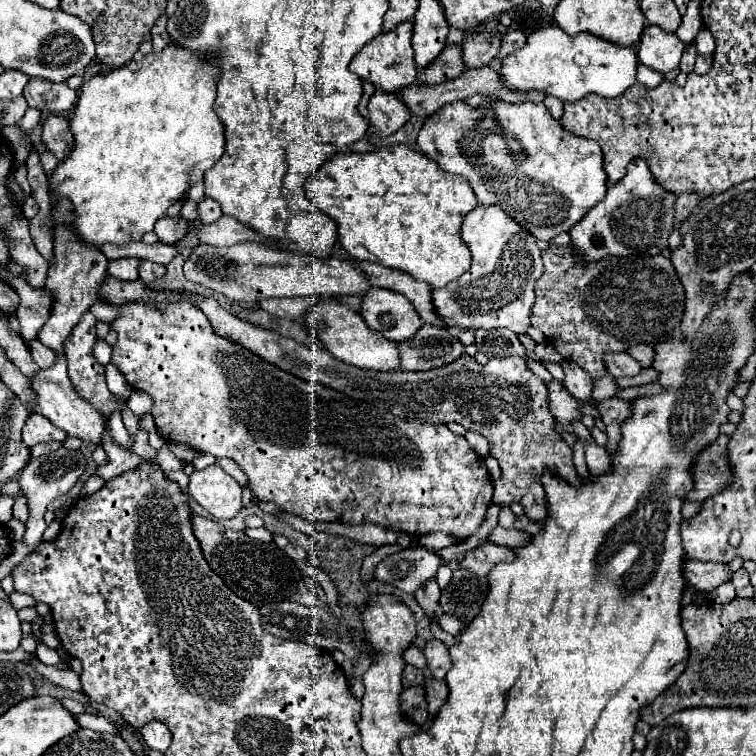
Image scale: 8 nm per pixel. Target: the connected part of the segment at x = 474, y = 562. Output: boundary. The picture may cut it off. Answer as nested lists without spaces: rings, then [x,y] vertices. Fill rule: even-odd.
[[[485,541],[481,543],[479,547],[471,549],[465,553],[465,559],[459,563],[459,571],[453,573],[453,581],[451,585],[441,593],[441,609],[445,613],[451,613],[451,615],[457,615],[459,619],[461,617],[467,617],[467,619],[473,619],[481,605],[483,605],[483,599],[487,597],[487,591],[489,591],[489,583],[487,583],[487,575],[489,571],[497,565],[497,563],[503,563],[503,561],[513,561],[515,559],[515,549],[511,547],[503,547],[503,545],[495,545],[491,541]]]

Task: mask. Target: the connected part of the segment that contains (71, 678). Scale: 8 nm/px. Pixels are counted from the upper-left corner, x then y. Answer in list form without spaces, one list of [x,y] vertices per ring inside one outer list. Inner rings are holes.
[[[27,659],[25,661],[29,667],[33,667],[43,679],[55,683],[55,685],[61,685],[61,687],[67,687],[71,691],[81,691],[81,685],[79,685],[79,675],[71,671],[71,667],[63,667],[63,665],[55,665],[55,667],[49,667],[49,665],[43,665],[39,663],[37,659]]]

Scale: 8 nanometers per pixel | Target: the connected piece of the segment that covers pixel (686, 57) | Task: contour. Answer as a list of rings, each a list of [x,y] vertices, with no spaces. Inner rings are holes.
[[[689,45],[681,57],[681,63],[679,63],[679,69],[689,75],[693,71],[693,65],[695,65],[695,59],[697,59],[697,53],[695,53],[695,45]]]

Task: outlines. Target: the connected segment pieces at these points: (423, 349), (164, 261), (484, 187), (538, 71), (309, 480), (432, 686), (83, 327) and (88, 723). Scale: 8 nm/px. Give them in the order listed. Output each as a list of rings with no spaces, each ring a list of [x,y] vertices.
[[[423,325],[415,337],[399,343],[401,367],[405,371],[427,371],[459,359],[465,351],[465,345],[455,339],[431,339],[429,333],[447,333],[437,325]]]
[[[161,242],[154,244],[145,243],[129,243],[125,247],[115,247],[115,245],[107,245],[107,249],[103,249],[107,259],[119,259],[119,257],[137,257],[137,259],[149,259],[160,265],[167,266],[178,254],[174,245],[166,245]]]
[[[455,101],[441,107],[423,123],[417,145],[449,173],[469,179],[471,189],[481,205],[501,205],[517,223],[521,223],[535,239],[551,241],[563,231],[577,225],[585,213],[603,201],[607,193],[607,173],[603,169],[601,147],[593,139],[573,135],[555,121],[543,103],[505,103],[471,107],[465,101]]]
[[[557,25],[541,27],[527,37],[527,45],[503,61],[499,61],[499,77],[511,91],[543,91],[561,99],[563,103],[579,101],[587,93],[601,97],[619,97],[635,83],[635,69],[639,65],[637,51],[631,47],[613,45],[593,33],[569,35]]]
[[[181,297],[179,301],[171,301],[163,305],[161,309],[155,309],[151,301],[143,305],[141,301],[131,301],[131,305],[121,305],[119,317],[111,323],[111,327],[119,333],[117,343],[113,345],[113,363],[119,367],[131,389],[145,391],[153,397],[155,407],[153,407],[153,417],[157,431],[165,441],[171,443],[185,443],[191,445],[193,449],[201,453],[211,453],[215,457],[229,457],[233,459],[243,473],[249,477],[251,491],[259,501],[273,501],[287,513],[299,515],[307,521],[325,521],[325,523],[345,523],[345,525],[361,525],[361,523],[373,523],[381,525],[399,533],[411,533],[411,535],[425,535],[433,531],[443,531],[447,535],[453,535],[457,539],[469,539],[479,525],[485,519],[485,513],[491,505],[493,499],[493,481],[491,475],[483,463],[483,457],[479,457],[465,437],[453,435],[445,425],[431,425],[431,423],[421,423],[421,421],[407,421],[391,415],[389,411],[381,411],[377,407],[371,407],[369,403],[355,401],[339,391],[333,391],[321,383],[309,383],[303,381],[277,365],[271,365],[263,361],[261,357],[255,357],[249,349],[243,349],[241,345],[235,345],[233,341],[227,341],[225,337],[219,337],[215,329],[211,329],[211,321],[207,321],[207,315],[201,313],[201,309],[195,305],[195,301],[187,301],[187,297]]]
[[[427,679],[425,681],[425,691],[427,691],[427,701],[429,701],[429,717],[435,719],[439,709],[443,707],[443,703],[447,701],[449,697],[449,687],[445,681],[439,681],[439,679]]]
[[[87,311],[81,321],[77,323],[77,327],[73,327],[71,335],[67,337],[67,361],[69,361],[69,379],[71,385],[75,387],[75,391],[87,401],[91,403],[103,417],[111,417],[113,411],[123,411],[125,409],[125,401],[119,401],[105,385],[105,369],[103,365],[95,359],[93,355],[93,343],[97,341],[97,333],[95,333],[95,317]]]
[[[81,713],[81,715],[77,715],[77,721],[81,723],[81,727],[89,727],[89,729],[99,731],[99,733],[103,731],[103,733],[109,733],[109,735],[121,735],[117,725],[111,723],[105,717],[95,717],[95,715],[89,715],[89,713]]]

